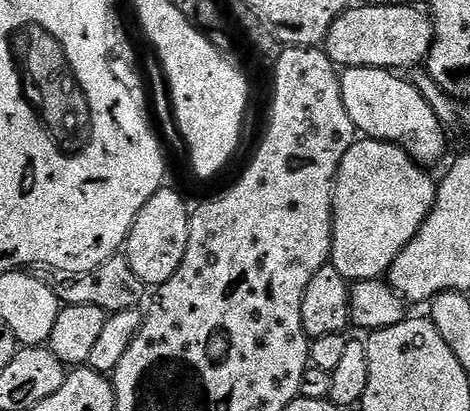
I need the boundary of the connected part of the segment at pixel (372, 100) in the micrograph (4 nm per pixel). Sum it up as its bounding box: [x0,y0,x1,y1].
[339,67,446,167]

